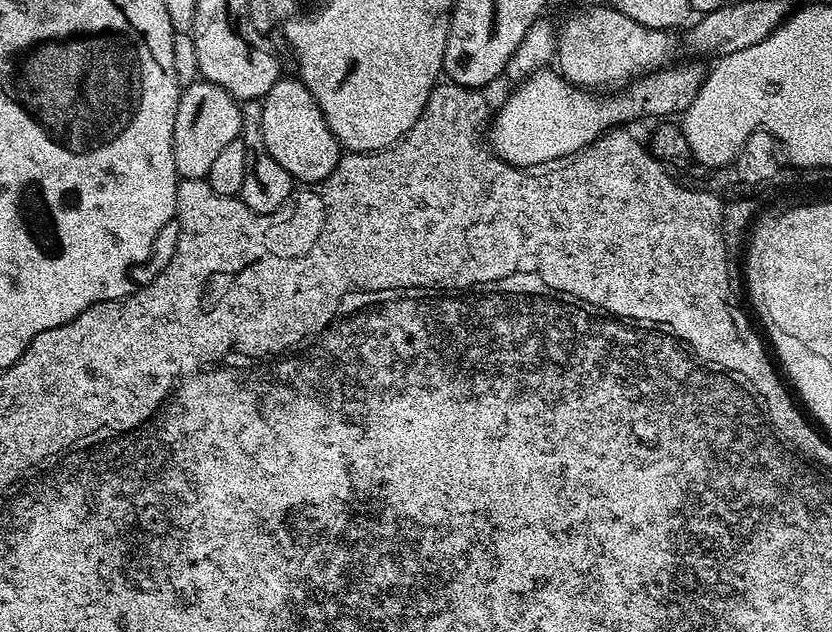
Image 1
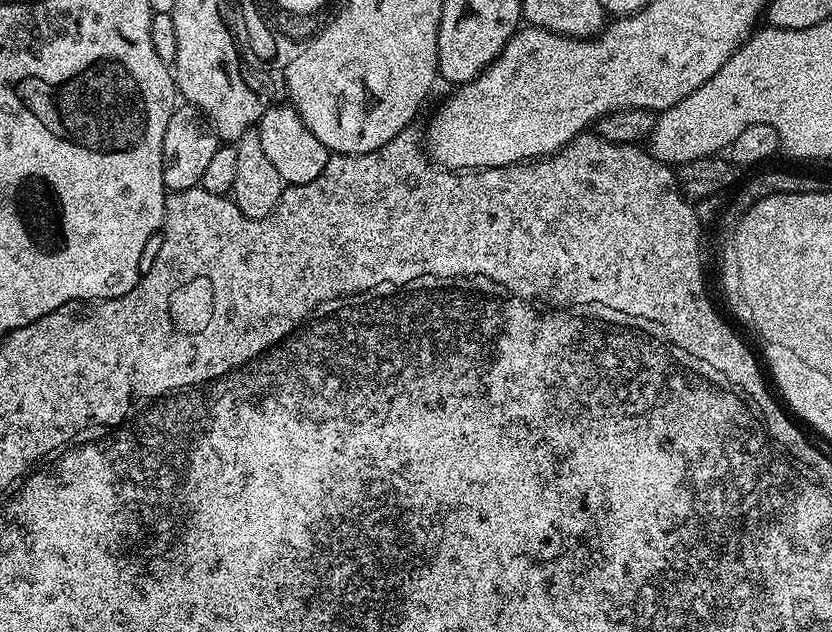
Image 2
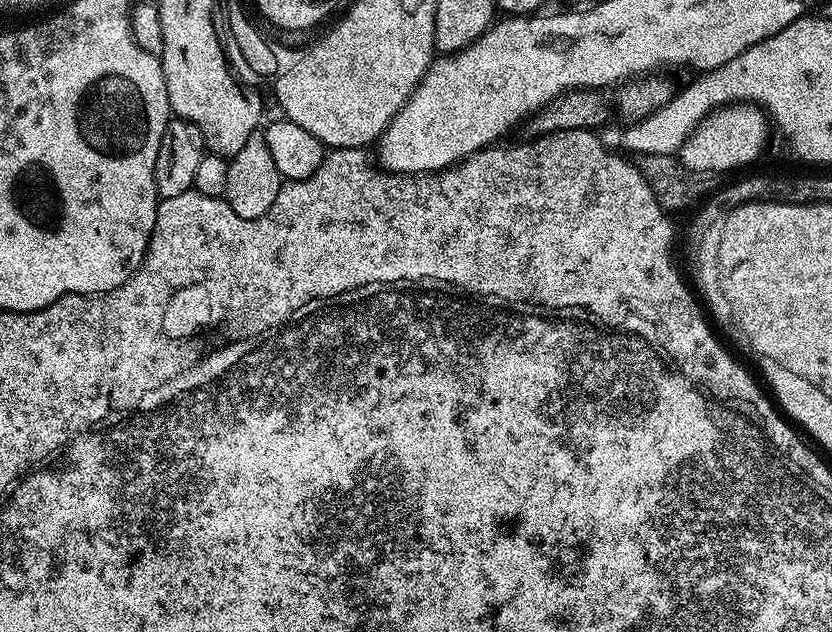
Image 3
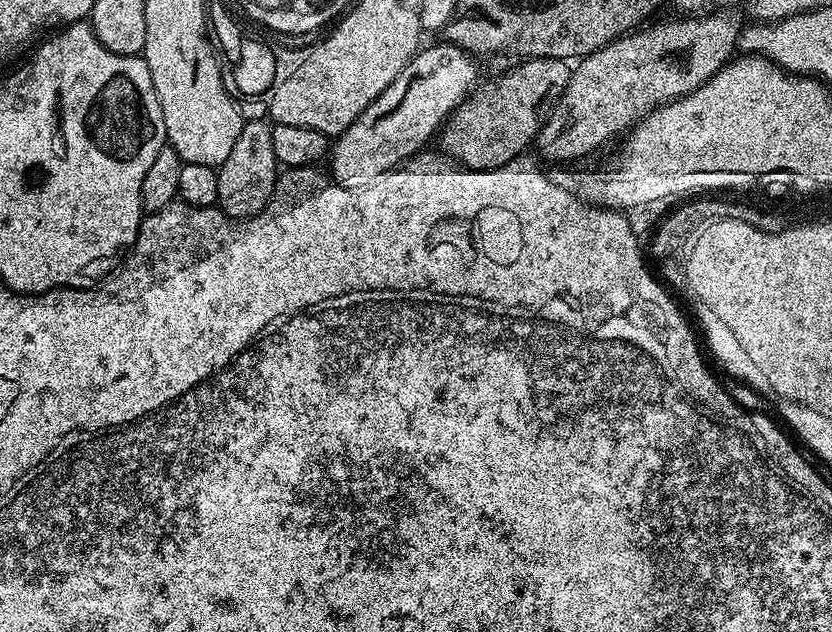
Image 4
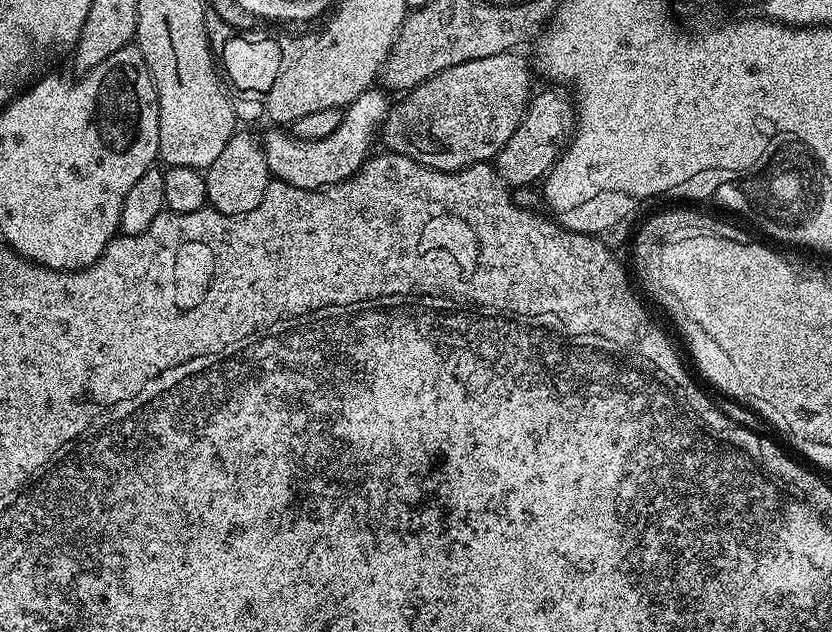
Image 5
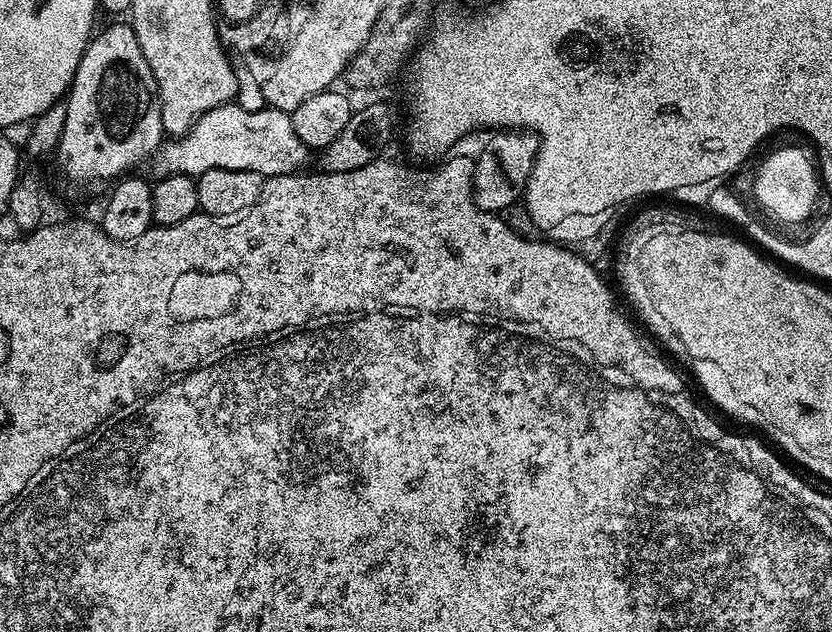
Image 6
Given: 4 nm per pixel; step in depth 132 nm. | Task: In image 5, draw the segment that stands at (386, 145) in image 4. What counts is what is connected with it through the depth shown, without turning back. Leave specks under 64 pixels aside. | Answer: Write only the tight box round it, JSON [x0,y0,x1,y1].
[262,87,390,190]

